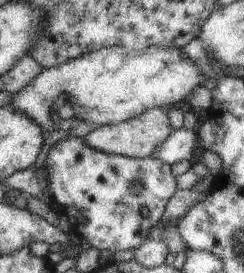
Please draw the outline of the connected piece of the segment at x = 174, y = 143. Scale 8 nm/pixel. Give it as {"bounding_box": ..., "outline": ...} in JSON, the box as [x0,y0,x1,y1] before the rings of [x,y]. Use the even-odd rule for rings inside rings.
{"bounding_box":[150,127,197,166],"outline":[[[182,127],[171,131],[169,137],[159,145],[159,149],[150,156],[168,166],[181,160],[192,161],[193,153],[197,150],[196,145],[196,133]]]}

